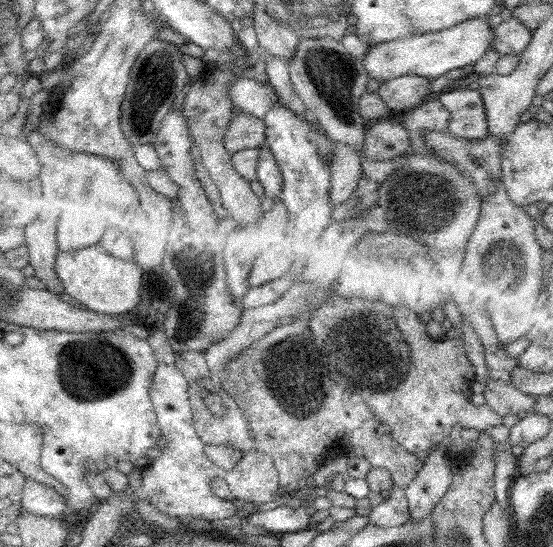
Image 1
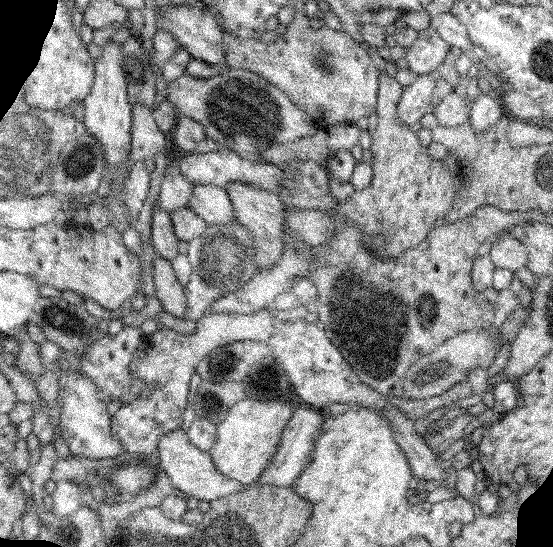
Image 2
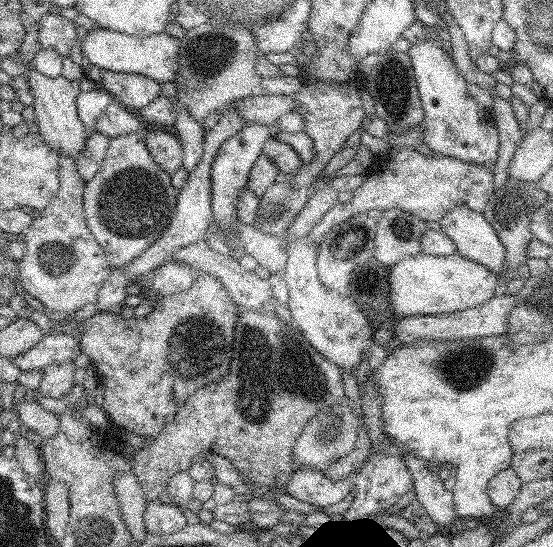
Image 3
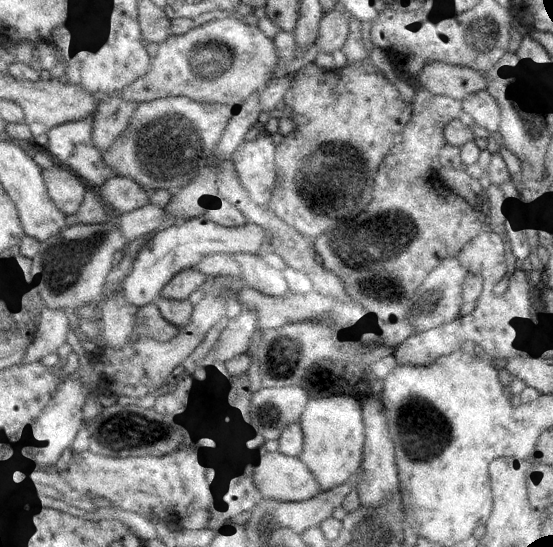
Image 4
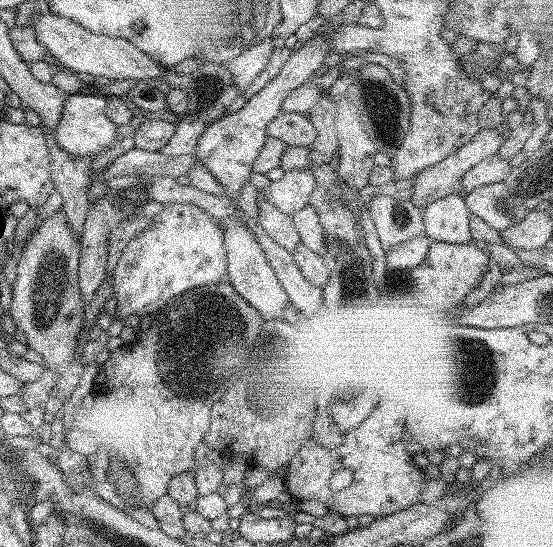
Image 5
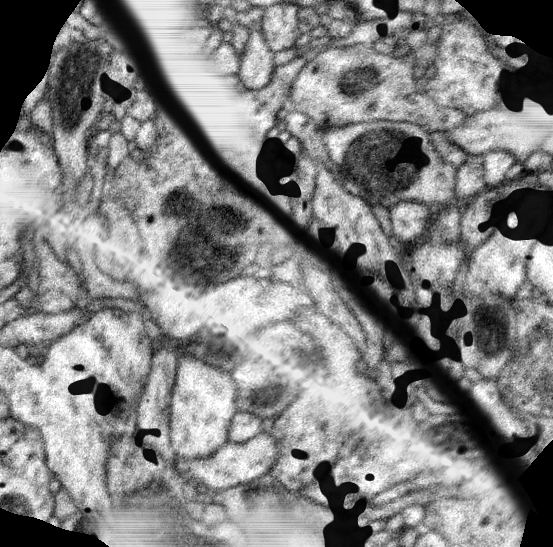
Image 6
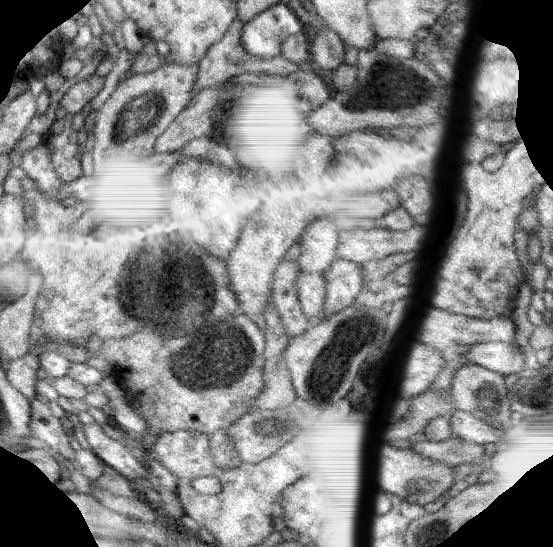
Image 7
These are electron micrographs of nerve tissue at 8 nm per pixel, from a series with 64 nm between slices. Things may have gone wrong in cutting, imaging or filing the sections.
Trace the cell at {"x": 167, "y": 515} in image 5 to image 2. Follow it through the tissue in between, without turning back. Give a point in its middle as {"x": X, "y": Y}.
{"x": 541, "y": 242}

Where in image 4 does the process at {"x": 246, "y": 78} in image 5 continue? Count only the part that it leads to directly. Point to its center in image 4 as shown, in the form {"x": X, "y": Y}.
{"x": 53, "y": 325}

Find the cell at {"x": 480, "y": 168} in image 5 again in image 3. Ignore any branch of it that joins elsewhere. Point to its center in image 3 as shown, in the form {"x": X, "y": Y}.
{"x": 536, "y": 151}

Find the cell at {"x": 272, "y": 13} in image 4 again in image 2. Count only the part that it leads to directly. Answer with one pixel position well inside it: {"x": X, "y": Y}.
{"x": 428, "y": 52}

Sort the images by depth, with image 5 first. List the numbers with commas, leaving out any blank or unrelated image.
5, 7, 1, 4, 3, 6, 2

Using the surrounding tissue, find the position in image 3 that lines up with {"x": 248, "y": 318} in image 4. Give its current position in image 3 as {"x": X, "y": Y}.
{"x": 306, "y": 222}

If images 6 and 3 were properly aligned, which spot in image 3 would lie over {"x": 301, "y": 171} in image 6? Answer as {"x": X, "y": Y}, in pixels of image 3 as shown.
{"x": 164, "y": 271}

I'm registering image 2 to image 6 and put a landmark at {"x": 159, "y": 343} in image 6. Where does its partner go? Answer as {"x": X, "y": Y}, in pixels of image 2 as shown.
{"x": 318, "y": 414}

